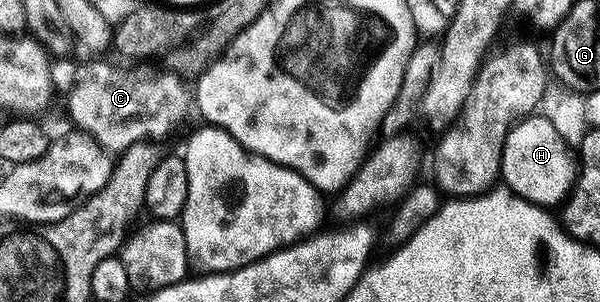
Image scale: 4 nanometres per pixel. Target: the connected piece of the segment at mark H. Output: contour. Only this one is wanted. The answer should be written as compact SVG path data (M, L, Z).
M532 113L516 122L503 146L501 179L516 195L544 209L562 204L577 178L577 159L560 128L543 113Z

